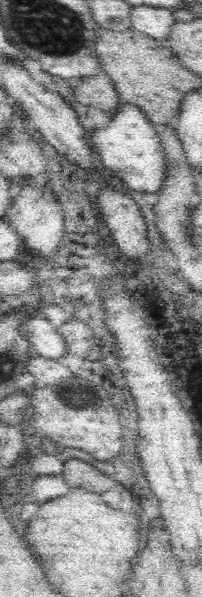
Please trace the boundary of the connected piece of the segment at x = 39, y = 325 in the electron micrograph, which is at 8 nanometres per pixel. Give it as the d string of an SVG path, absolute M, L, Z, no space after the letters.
M44 317L26 318L20 322L19 332L27 341L29 356L62 359L65 348L63 339L54 331Z

